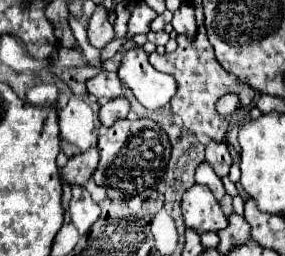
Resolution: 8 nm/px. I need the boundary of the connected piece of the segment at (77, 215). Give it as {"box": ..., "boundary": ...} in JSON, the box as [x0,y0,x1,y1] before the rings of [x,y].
{"box":[69,185,99,233],"boundary":[[[73,185],[73,197],[69,203],[69,213],[71,213],[71,223],[79,229],[79,233],[87,233],[89,227],[99,219],[99,205],[91,199],[91,193],[81,187],[81,185]]]}

